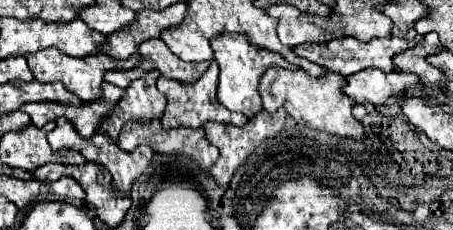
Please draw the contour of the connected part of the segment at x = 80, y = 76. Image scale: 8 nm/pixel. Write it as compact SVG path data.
M45 48L41 52L35 54L27 54L25 56L29 62L29 70L33 70L35 80L39 82L63 82L67 90L71 90L73 94L77 94L83 102L93 102L101 96L101 82L103 82L103 74L107 70L129 70L135 68L141 62L141 56L133 54L127 60L115 60L107 54L89 54L85 58L73 58L67 54L61 54L57 48Z

